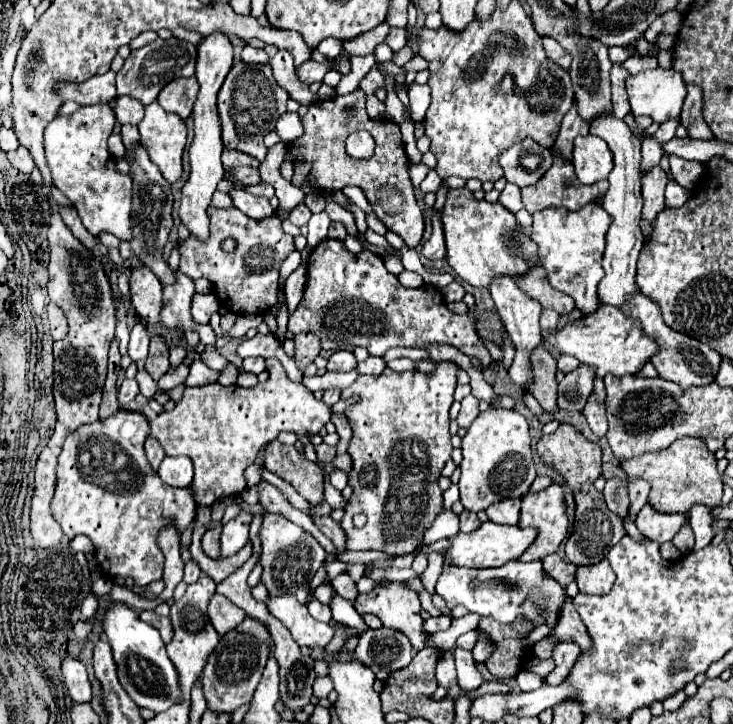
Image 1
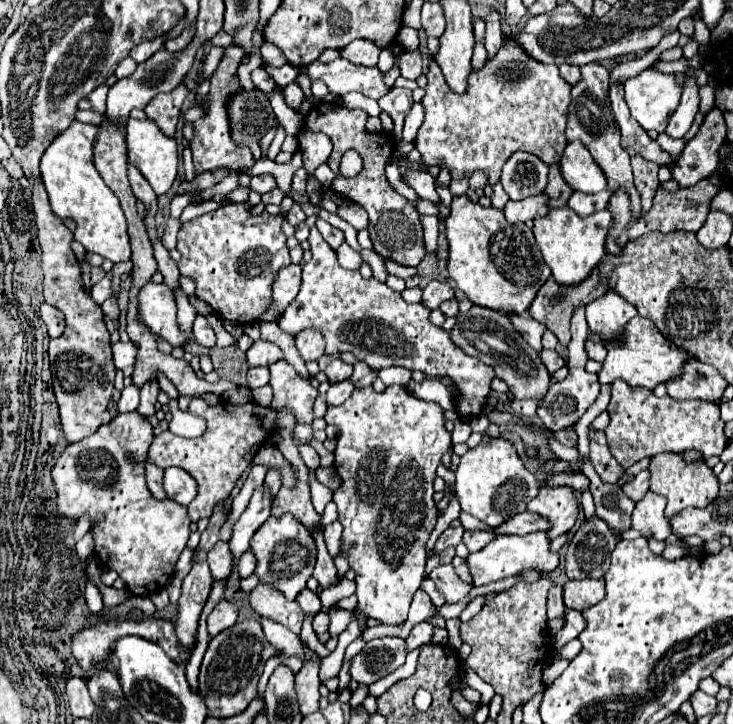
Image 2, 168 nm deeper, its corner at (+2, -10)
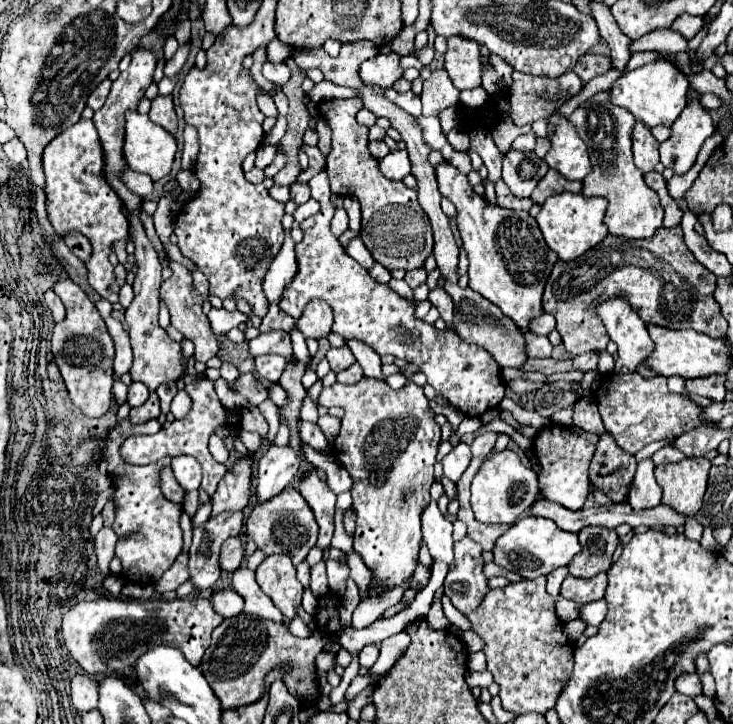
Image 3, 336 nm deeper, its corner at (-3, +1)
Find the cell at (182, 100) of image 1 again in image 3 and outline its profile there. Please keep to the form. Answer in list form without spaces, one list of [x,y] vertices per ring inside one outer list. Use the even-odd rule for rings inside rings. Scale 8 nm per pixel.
[[[157,96],[153,100],[153,104],[151,104],[149,118],[151,118],[151,122],[159,124],[167,132],[171,132],[171,134],[177,132],[177,116],[175,116],[175,108],[173,108],[173,98],[171,96]]]

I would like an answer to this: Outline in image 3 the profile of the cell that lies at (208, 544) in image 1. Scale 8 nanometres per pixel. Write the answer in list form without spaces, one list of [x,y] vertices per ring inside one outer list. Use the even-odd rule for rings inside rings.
[[[227,538],[221,546],[221,570],[235,572],[245,556],[245,548],[239,538]]]

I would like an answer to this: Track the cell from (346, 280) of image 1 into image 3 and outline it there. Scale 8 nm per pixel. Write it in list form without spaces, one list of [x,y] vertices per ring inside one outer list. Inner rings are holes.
[[[321,170],[309,180],[311,196],[321,204],[321,210],[301,222],[301,230],[305,238],[295,246],[297,256],[297,274],[285,286],[279,306],[291,316],[299,318],[305,304],[313,298],[327,300],[333,308],[335,324],[333,332],[343,338],[359,338],[369,344],[379,356],[391,354],[395,358],[403,358],[421,368],[427,378],[427,384],[435,388],[435,394],[445,398],[451,406],[459,408],[467,416],[481,416],[483,412],[499,406],[505,396],[505,384],[501,380],[501,368],[487,354],[487,350],[477,344],[463,344],[459,336],[451,330],[439,330],[435,326],[425,324],[413,316],[415,308],[393,292],[389,286],[379,284],[369,276],[365,268],[361,268],[347,252],[341,248],[337,236],[329,230],[329,222],[333,218],[335,206],[329,200],[329,178],[327,172]]]

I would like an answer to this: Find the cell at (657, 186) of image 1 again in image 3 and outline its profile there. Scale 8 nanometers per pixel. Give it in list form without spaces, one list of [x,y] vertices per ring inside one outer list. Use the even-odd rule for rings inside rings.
[[[635,122],[633,128],[633,156],[635,164],[641,172],[651,172],[655,164],[659,162],[659,152],[657,152],[659,142],[653,138],[651,130],[643,122]]]

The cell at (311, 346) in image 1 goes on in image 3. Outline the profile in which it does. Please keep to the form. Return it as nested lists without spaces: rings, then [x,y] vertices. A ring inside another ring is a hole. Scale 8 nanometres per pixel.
[[[309,300],[303,316],[297,320],[299,330],[305,338],[325,338],[333,326],[333,312],[325,300]]]

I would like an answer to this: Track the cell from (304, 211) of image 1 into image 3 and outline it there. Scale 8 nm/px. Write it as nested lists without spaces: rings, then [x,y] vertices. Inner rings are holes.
[[[295,182],[291,186],[291,200],[299,206],[299,204],[305,204],[307,200],[311,198],[311,190],[309,190],[309,184],[303,184],[303,182]]]

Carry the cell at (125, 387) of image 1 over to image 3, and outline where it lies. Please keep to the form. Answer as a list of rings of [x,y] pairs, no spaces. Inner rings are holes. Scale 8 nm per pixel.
[[[135,382],[135,384],[129,386],[129,398],[127,398],[127,404],[129,404],[131,408],[141,406],[147,398],[149,398],[149,388],[147,388],[145,384]]]

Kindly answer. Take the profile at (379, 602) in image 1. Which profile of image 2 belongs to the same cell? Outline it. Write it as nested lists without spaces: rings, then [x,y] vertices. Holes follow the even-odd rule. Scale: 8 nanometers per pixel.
[[[390,385],[382,393],[376,393],[372,387],[356,389],[350,395],[350,399],[346,399],[346,403],[338,407],[328,407],[324,419],[330,425],[338,427],[334,467],[342,479],[342,485],[334,493],[334,503],[338,505],[338,513],[340,513],[338,521],[344,525],[340,553],[348,557],[350,567],[358,573],[356,575],[358,605],[350,625],[338,635],[338,647],[328,657],[324,657],[320,665],[322,681],[338,675],[346,647],[362,633],[358,613],[364,613],[366,619],[376,619],[378,623],[384,625],[404,625],[412,597],[424,579],[422,573],[428,559],[426,541],[434,531],[438,519],[438,509],[432,499],[436,469],[442,463],[442,455],[452,451],[452,435],[444,427],[446,421],[444,409],[438,403],[422,401],[414,397],[406,387],[400,385]]]

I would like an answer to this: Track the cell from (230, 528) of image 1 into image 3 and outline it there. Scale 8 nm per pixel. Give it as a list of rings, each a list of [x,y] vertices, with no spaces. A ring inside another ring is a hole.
[[[275,446],[259,460],[257,468],[257,500],[265,502],[277,496],[285,486],[291,484],[299,470],[299,456],[289,446]]]

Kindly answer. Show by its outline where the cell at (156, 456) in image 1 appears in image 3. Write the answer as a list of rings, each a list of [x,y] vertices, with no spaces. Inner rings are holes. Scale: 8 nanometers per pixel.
[[[165,468],[161,472],[161,492],[167,500],[175,502],[175,504],[183,504],[183,498],[185,498],[185,492],[183,488],[179,488],[179,482],[175,480],[171,468]]]

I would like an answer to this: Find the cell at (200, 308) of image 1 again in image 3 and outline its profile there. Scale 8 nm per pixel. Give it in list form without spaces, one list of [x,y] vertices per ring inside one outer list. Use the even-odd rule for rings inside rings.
[[[212,308],[209,314],[209,323],[212,331],[215,334],[227,334],[231,328],[243,324],[247,320],[245,314],[241,312],[227,312],[227,310],[217,310],[217,308]]]

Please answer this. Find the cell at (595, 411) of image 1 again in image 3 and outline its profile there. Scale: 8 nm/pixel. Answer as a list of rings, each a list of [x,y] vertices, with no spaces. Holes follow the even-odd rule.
[[[605,432],[599,438],[595,456],[591,460],[589,478],[597,490],[607,494],[611,502],[619,504],[625,500],[629,492],[629,484],[635,476],[635,468],[637,468],[635,456],[623,452],[613,440],[613,436]]]

